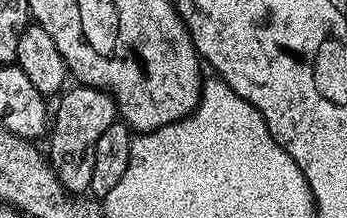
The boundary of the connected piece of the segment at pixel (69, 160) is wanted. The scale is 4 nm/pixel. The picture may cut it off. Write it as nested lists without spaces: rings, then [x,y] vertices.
[[[80,83],[74,84],[74,86],[74,89],[72,89],[72,87],[66,88],[64,92],[60,94],[59,100],[61,100],[61,102],[58,103],[57,109],[55,105],[55,112],[51,117],[51,132],[47,137],[47,142],[49,141],[47,156],[50,165],[52,165],[53,168],[57,170],[57,178],[59,179],[59,183],[63,183],[65,190],[68,191],[68,193],[71,195],[85,195],[88,194],[91,190],[91,174],[95,167],[95,147],[99,144],[99,135],[103,135],[103,131],[107,131],[107,127],[111,127],[113,122],[118,120],[119,114],[117,112],[117,104],[114,103],[113,97],[109,93],[105,92],[104,89],[96,89],[90,85],[82,85]]]

